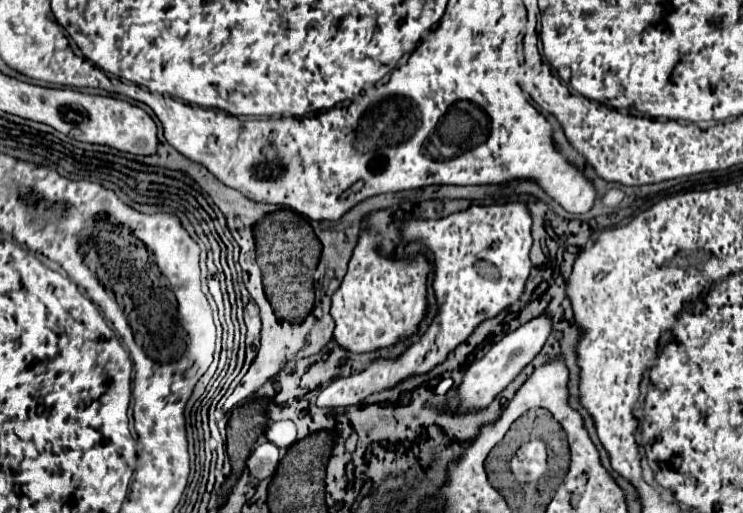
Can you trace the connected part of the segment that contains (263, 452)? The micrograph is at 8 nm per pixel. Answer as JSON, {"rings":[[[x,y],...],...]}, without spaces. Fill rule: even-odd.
{"rings":[[[262,442],[248,456],[246,468],[250,470],[252,476],[261,481],[272,477],[276,466],[278,466],[278,462],[280,462],[280,450],[278,450],[278,446],[274,446],[272,442]]]}

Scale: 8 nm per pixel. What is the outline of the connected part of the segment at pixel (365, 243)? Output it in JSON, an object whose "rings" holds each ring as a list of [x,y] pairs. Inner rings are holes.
{"rings":[[[368,230],[360,232],[348,262],[348,272],[332,296],[330,314],[336,322],[334,338],[350,352],[372,352],[376,348],[392,346],[402,336],[412,334],[426,312],[426,258],[416,256],[412,262],[382,258],[376,252],[378,242],[376,234]]]}

